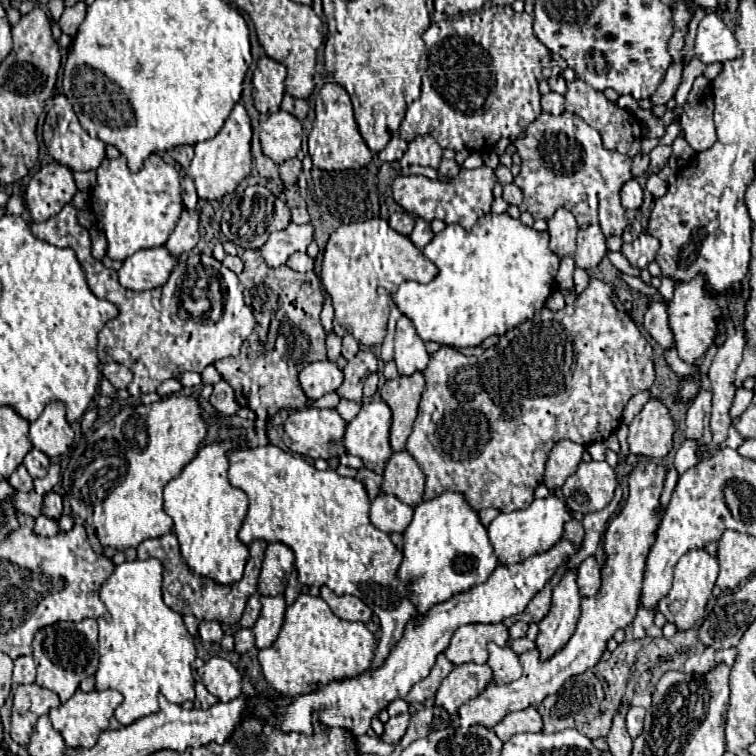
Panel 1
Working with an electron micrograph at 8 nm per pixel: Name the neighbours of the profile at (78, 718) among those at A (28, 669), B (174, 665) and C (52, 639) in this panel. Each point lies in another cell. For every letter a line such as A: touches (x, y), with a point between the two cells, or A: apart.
A: apart
B: touches (116, 690)
C: touches (71, 696)

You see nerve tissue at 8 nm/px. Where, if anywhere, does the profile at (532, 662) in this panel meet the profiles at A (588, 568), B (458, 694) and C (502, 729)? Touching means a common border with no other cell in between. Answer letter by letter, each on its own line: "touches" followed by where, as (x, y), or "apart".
A: touches (599, 586)
B: touches (472, 697)
C: touches (511, 712)

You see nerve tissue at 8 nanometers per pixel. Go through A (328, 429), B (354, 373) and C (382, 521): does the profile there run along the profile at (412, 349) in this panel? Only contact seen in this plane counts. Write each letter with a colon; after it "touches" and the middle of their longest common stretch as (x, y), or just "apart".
A: apart
B: apart
C: apart

